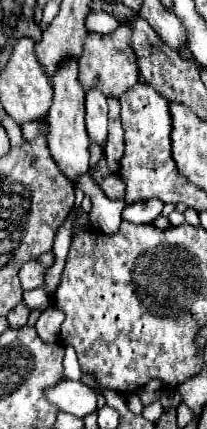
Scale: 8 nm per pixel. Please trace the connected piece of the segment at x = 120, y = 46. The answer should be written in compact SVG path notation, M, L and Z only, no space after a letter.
M124 21L114 33L102 35L102 33L90 33L84 41L84 51L80 55L80 83L86 91L98 87L104 95L114 95L120 97L126 93L130 87L134 87L140 79L136 55L130 45L132 39L132 29L130 23Z

